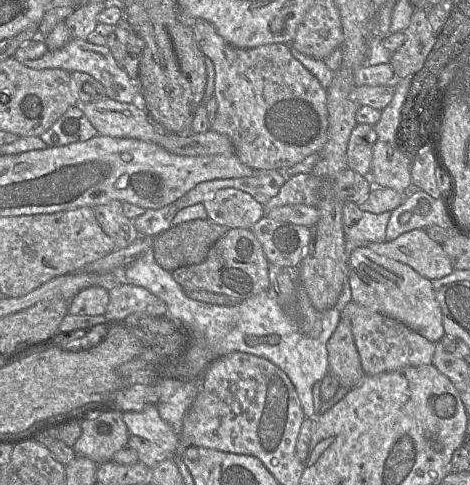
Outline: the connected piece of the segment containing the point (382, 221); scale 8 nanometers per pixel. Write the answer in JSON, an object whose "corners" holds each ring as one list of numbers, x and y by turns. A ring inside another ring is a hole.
{"corners":[[363,212,361,219,358,223,356,223,354,226,345,228,344,231,344,238,345,238,345,246,346,246,346,252,347,252,347,263,348,263,348,257,352,250,354,250,357,247,360,246,366,246,369,243,383,243,385,241,385,234,386,234,386,228,388,225,388,221,390,219,391,212,384,212,381,214,373,214,370,212]]}

